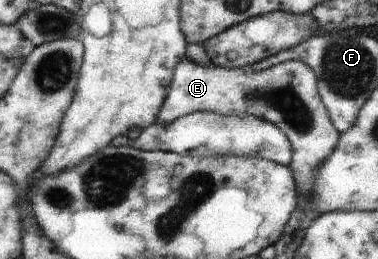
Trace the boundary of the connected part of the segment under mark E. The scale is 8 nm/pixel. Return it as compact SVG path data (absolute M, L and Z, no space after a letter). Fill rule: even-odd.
M185 57L176 65L167 90L158 115L159 123L173 123L177 118L193 112L208 111L220 116L252 115L277 126L292 147L289 168L299 192L299 205L305 203L314 209L310 198L314 171L331 155L339 143L340 134L320 100L316 77L306 65L298 61L286 61L265 71L253 71L249 67L229 69L213 64L202 66Z

